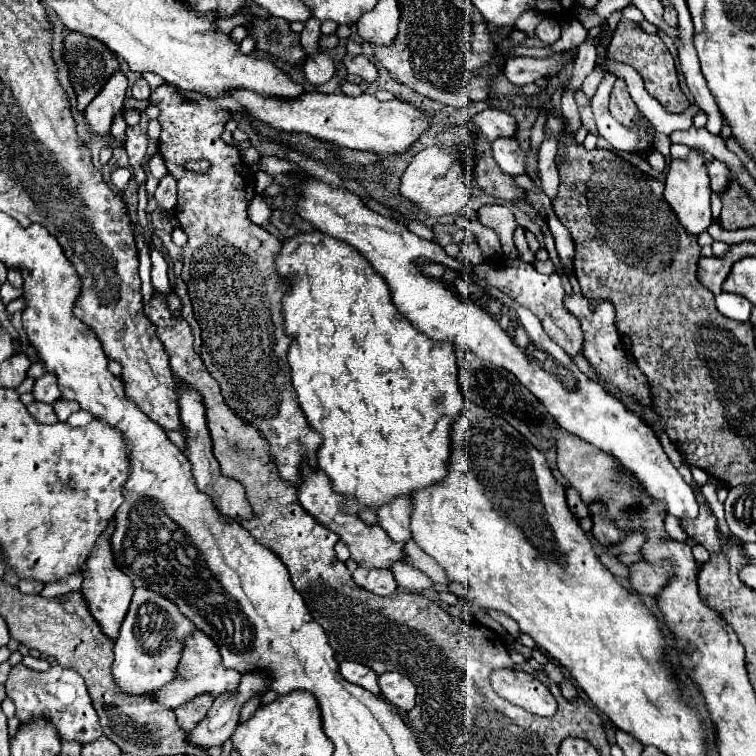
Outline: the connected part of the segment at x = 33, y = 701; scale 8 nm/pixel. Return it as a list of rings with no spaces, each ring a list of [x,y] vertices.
[[[19,663],[19,665],[11,667],[5,687],[7,687],[7,697],[11,697],[17,707],[15,715],[21,721],[27,721],[33,715],[47,715],[47,717],[51,717],[53,725],[59,729],[59,735],[63,741],[89,743],[103,735],[99,717],[97,717],[97,713],[91,705],[91,697],[87,693],[85,681],[73,669],[53,665],[49,671],[37,673]]]

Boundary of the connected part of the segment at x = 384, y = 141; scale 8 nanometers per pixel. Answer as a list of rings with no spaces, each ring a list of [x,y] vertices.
[[[229,93],[227,99],[235,99],[247,107],[247,111],[255,117],[281,131],[307,133],[333,143],[337,147],[349,147],[357,151],[369,151],[375,155],[401,155],[405,153],[431,125],[431,119],[423,109],[415,107],[405,99],[379,101],[377,97],[363,93],[359,97],[339,95],[323,95],[323,93],[303,93],[299,99],[263,99],[257,93]]]

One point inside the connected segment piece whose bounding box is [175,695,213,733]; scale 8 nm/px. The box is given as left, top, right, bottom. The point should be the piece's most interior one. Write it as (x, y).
(188, 715)

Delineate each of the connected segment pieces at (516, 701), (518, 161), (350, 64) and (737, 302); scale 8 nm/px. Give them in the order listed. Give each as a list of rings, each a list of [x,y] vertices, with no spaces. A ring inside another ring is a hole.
[[[497,669],[489,675],[489,681],[499,697],[507,699],[517,707],[523,707],[529,713],[553,717],[553,713],[557,711],[555,697],[539,679],[529,673],[515,669]]]
[[[501,137],[493,141],[493,157],[497,165],[509,173],[509,175],[525,175],[527,163],[525,163],[525,149],[517,143],[513,137]]]
[[[345,55],[343,57],[343,65],[347,67],[349,73],[363,77],[367,83],[373,83],[377,79],[377,67],[375,63],[371,63],[365,55]]]
[[[721,293],[715,297],[717,301],[717,311],[729,319],[735,319],[735,321],[749,321],[749,313],[751,313],[751,303],[741,297],[741,295],[733,295],[733,293]]]

